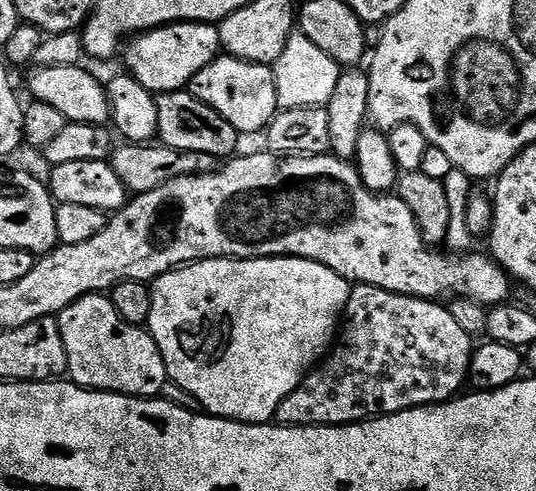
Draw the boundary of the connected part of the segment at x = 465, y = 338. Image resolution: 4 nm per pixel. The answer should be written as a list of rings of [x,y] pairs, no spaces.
[[[355,284],[351,289],[351,297],[347,303],[347,311],[341,321],[341,331],[333,347],[327,355],[307,373],[307,377],[277,406],[274,423],[284,425],[289,428],[309,428],[312,426],[338,426],[341,424],[357,424],[361,420],[373,420],[376,416],[392,416],[398,412],[404,412],[410,408],[426,408],[428,404],[446,404],[448,400],[458,397],[464,391],[463,383],[466,385],[469,380],[471,368],[471,353],[473,351],[473,337],[453,318],[450,307],[434,300],[422,300],[416,296],[406,296],[397,294],[389,290],[381,290],[377,286],[368,284]]]

